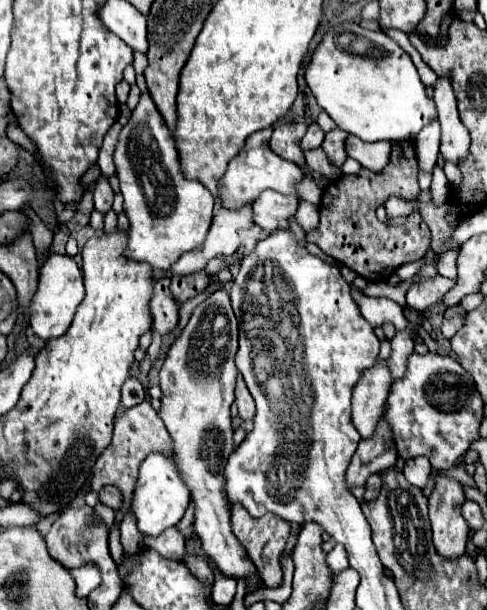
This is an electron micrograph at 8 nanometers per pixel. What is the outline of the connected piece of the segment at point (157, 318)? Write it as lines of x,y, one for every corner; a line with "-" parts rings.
162,277
154,285
154,299
150,301
152,317
154,317
154,331
162,337
172,333
178,325
178,307
170,295
170,279

